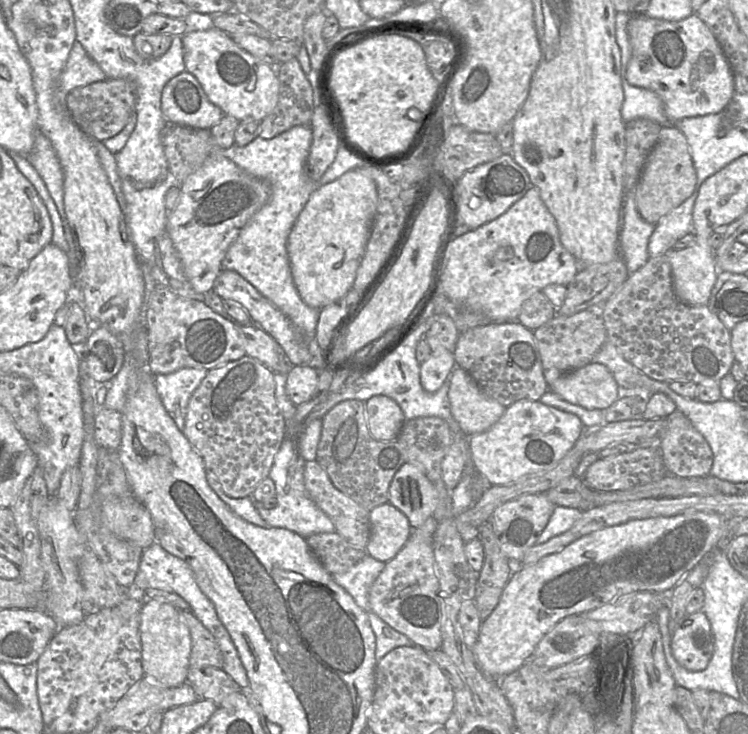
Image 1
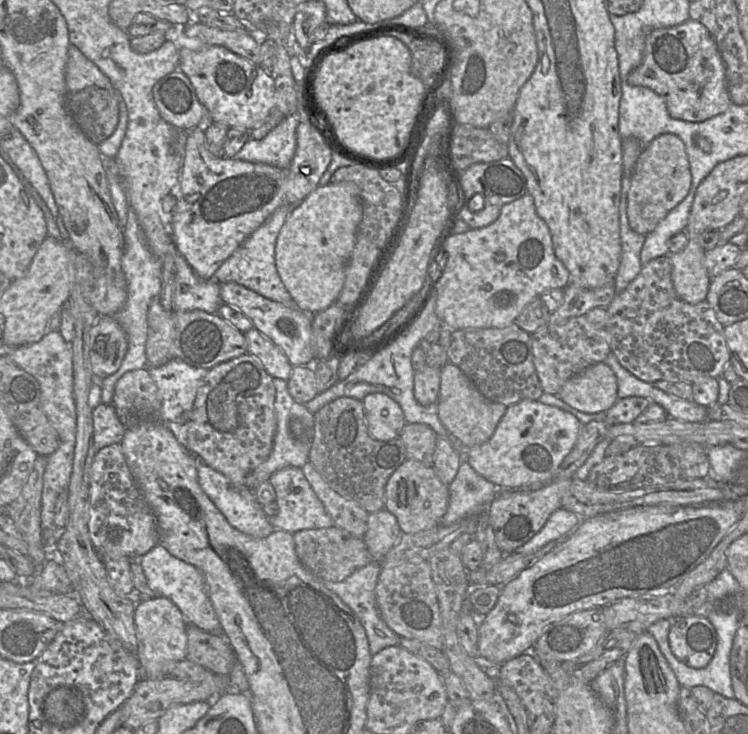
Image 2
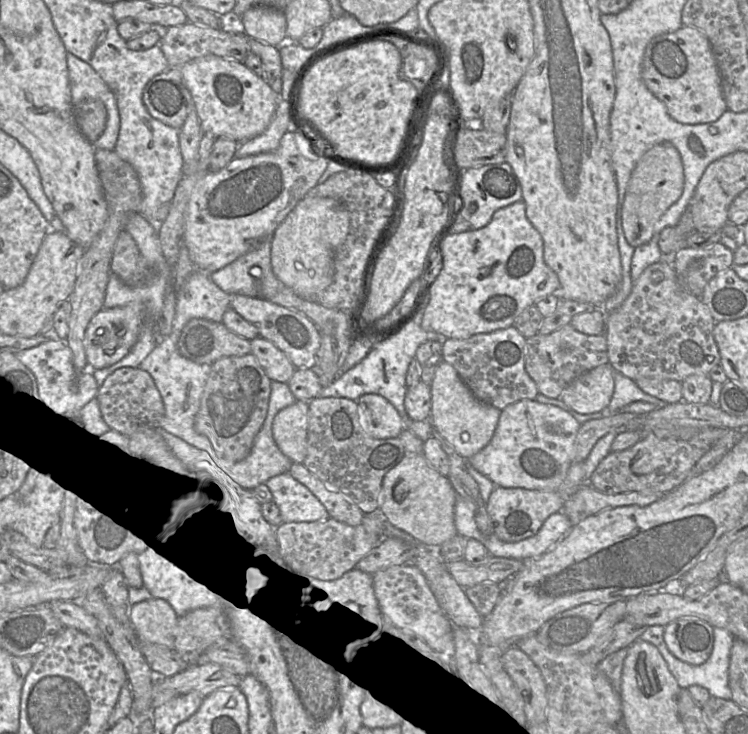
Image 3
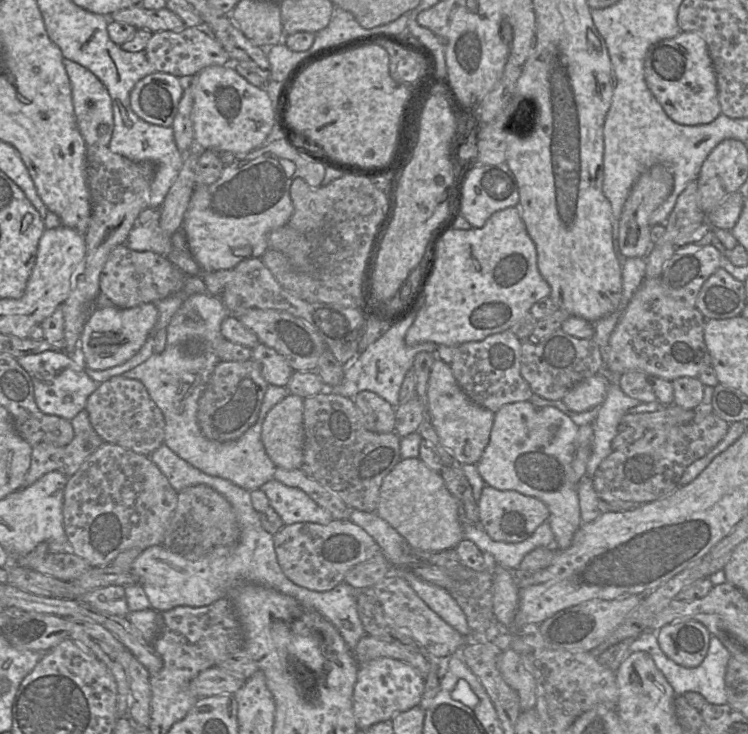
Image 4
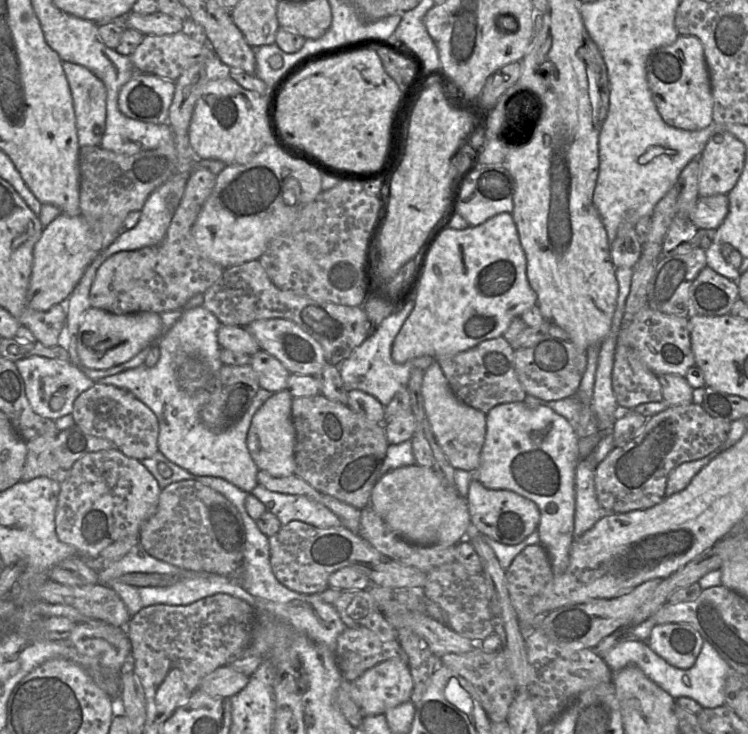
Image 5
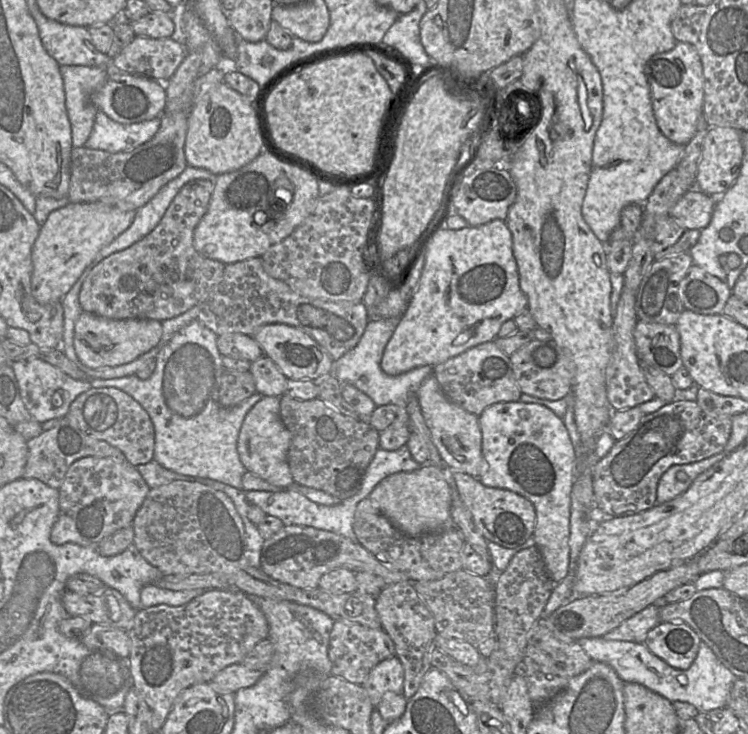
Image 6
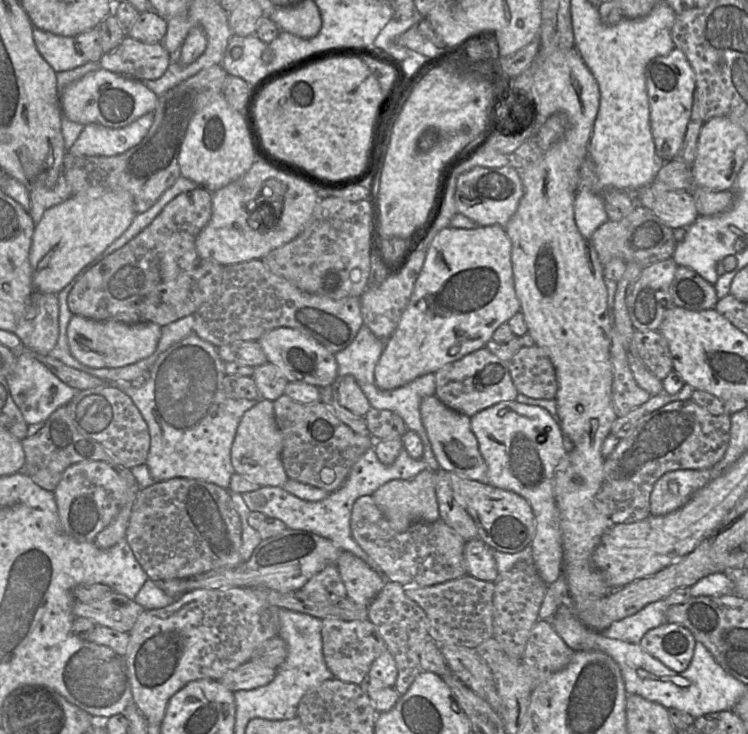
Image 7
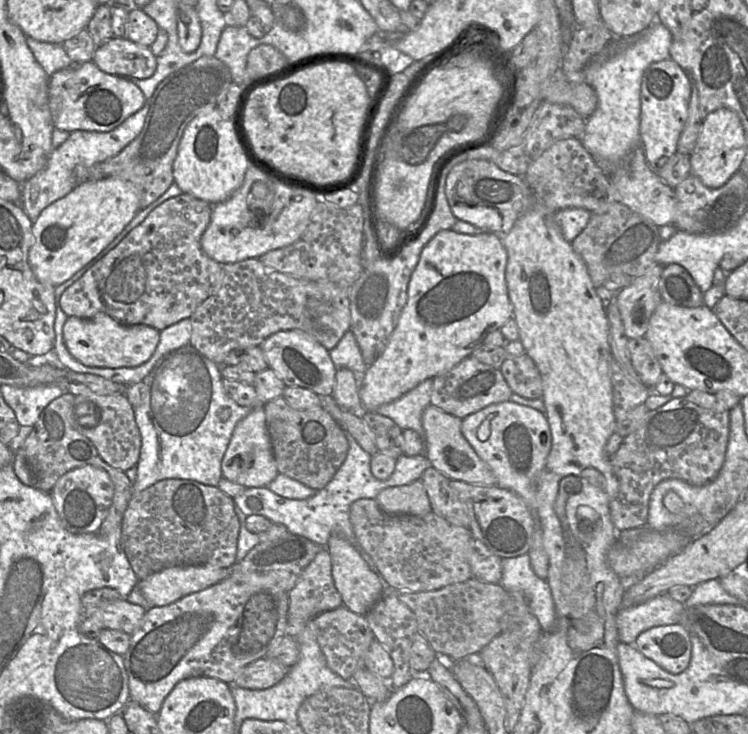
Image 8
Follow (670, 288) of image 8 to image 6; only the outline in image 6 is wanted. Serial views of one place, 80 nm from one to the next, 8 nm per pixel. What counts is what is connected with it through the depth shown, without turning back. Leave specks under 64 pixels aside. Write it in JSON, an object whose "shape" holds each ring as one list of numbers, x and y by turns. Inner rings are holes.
{"shape":[[692,265,678,288,685,309,698,314,721,314,732,294,725,281]]}

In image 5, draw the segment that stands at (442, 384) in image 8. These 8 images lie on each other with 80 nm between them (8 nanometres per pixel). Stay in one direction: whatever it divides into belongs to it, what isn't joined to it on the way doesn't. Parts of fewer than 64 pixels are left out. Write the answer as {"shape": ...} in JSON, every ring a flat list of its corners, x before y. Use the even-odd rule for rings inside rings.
{"shape":[[500,336,454,356,440,357,436,362,454,395,464,404,486,414,496,405,523,402,527,396,515,372,514,352,510,343]]}

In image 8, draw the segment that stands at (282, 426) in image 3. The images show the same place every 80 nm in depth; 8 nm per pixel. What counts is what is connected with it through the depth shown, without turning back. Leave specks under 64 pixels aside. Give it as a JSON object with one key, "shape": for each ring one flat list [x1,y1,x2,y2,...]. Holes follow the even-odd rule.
{"shape":[[259,406,240,420,221,461,222,477,246,488,268,487,279,474,266,425,264,406]]}

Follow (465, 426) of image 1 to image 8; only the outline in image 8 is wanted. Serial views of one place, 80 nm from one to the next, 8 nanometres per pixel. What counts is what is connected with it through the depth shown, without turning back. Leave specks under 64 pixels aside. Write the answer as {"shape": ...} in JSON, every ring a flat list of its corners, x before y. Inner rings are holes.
{"shape":[[428,405,422,413,425,432,425,457,431,466,451,480,459,480,483,486,497,485,496,477,488,465,476,454,461,433,462,419,439,408]]}

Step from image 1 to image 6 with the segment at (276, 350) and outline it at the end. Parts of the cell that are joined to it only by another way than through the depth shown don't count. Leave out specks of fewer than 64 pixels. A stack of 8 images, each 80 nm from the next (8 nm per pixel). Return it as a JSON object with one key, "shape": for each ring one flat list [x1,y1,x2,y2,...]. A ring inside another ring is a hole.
{"shape":[[262,355,252,362,250,372,254,378,256,392,262,396,281,397,285,394,288,379,268,356]]}

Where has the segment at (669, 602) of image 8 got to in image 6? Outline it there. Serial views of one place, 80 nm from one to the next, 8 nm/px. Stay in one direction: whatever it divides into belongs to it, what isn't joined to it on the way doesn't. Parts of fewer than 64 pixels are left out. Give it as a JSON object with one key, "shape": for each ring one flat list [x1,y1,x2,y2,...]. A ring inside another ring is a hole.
{"shape":[[653,604,641,612,628,618,617,628,607,632,603,638,606,640,628,641,644,643,648,632,661,621,659,617,660,604]]}

